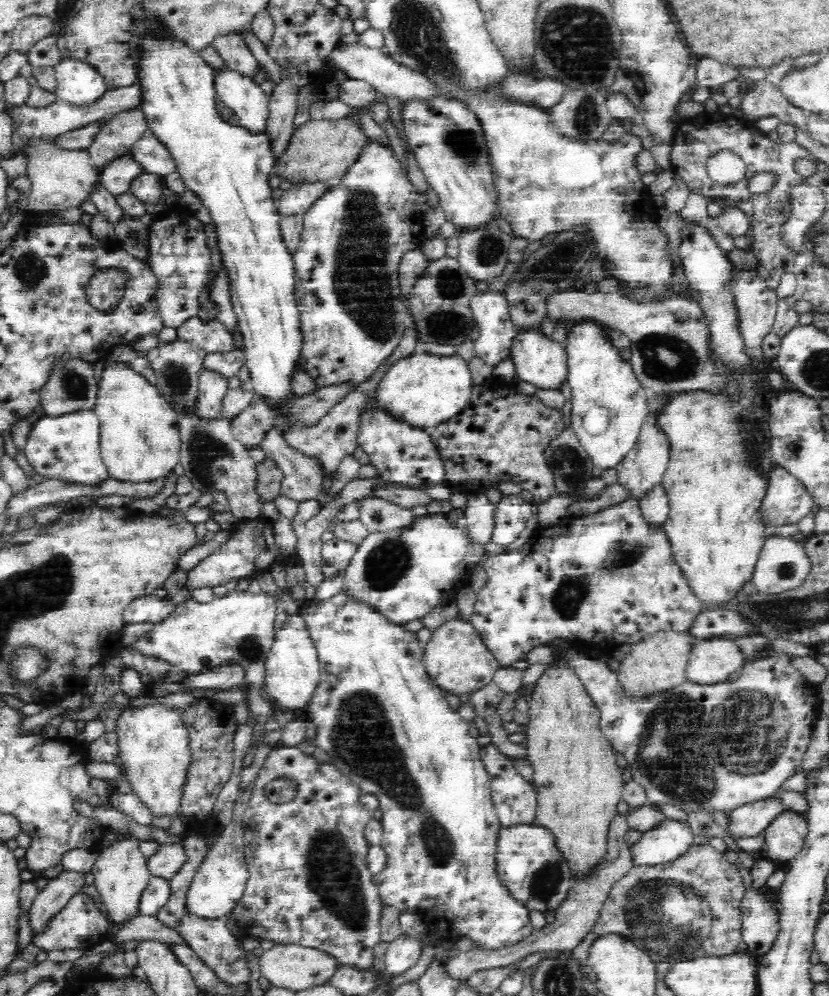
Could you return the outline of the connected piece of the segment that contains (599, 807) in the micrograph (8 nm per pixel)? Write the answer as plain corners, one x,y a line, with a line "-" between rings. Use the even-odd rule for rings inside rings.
548,663
534,683
530,701
530,723
525,734
528,762
532,765
537,793
534,823
544,825
556,837
556,846
571,864
574,876
583,875
600,862
607,841
610,821
616,816
616,805
621,799
622,770
616,763
616,753
600,729
601,713
588,694
576,667
570,663

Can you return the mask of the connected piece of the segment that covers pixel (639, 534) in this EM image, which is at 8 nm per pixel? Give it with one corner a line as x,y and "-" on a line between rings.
630,495
626,500
604,508
596,513
581,516
565,516
556,524
549,526
538,526
532,533
528,542
519,549
508,550
498,553
485,560
483,564
486,571
486,584
476,592
476,603
474,612
472,612
471,622
483,638
484,644
491,650
493,656
500,661
501,666
507,666
509,662
516,659
526,660
528,653
539,646
554,645
557,641
573,645
575,641
578,645
583,642
592,642
592,644
602,644
606,642
618,642
618,644
637,644
648,633
660,629
672,629
674,631
688,632
692,629
702,612
700,603
692,595
690,587
686,585
680,567
673,559
668,535
661,525
655,526
648,524
642,515
640,509
640,499

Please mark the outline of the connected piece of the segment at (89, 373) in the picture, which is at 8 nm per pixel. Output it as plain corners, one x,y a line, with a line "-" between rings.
60,357
54,359
48,367
46,371
46,382
42,385
38,390
38,400
37,406
42,408
43,416
62,416
64,414
68,414
69,412
76,412
80,409
92,409
96,400
97,395
97,382
96,378
94,378
94,371
92,369
93,363
84,360
80,357

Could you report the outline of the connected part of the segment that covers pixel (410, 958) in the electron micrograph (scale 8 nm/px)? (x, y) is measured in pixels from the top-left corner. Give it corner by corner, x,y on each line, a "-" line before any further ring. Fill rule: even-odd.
400,936
388,945
384,955
385,968
384,973
388,977
398,976
414,966
421,954
421,941
410,940

